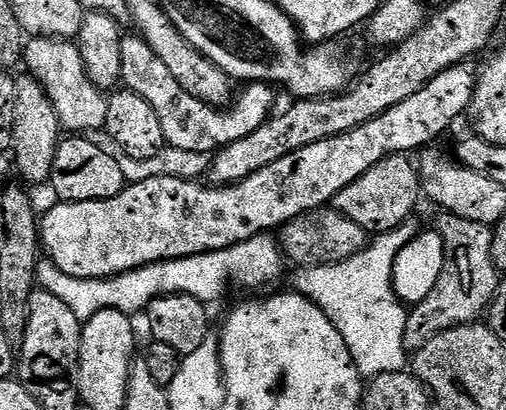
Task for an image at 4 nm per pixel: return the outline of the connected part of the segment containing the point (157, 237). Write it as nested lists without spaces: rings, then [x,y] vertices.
[[[466,61],[459,65],[451,65],[451,69],[443,69],[443,73],[439,73],[439,77],[431,77],[431,81],[427,81],[427,85],[423,85],[423,89],[419,89],[419,93],[415,93],[411,97],[407,97],[407,101],[399,101],[399,105],[395,105],[392,109],[387,109],[387,113],[383,113],[379,117],[375,117],[371,121],[367,121],[363,125],[359,125],[355,129],[351,129],[342,135],[335,137],[327,137],[318,143],[307,145],[303,149],[299,149],[295,153],[285,155],[279,161],[275,161],[271,165],[267,165],[263,169],[259,169],[255,173],[251,173],[251,177],[247,177],[238,183],[228,185],[208,185],[204,187],[204,182],[194,181],[191,179],[180,179],[179,177],[151,177],[147,181],[139,181],[138,183],[130,183],[125,190],[121,191],[115,197],[110,199],[100,199],[99,201],[83,201],[82,203],[66,203],[64,201],[54,202],[54,207],[50,209],[46,215],[42,214],[39,219],[39,230],[41,232],[41,245],[44,254],[47,256],[48,262],[53,263],[59,269],[63,269],[63,273],[67,273],[71,277],[79,277],[80,279],[110,279],[113,276],[125,274],[131,270],[137,270],[143,266],[149,266],[152,263],[166,262],[168,259],[191,257],[195,254],[205,254],[208,251],[225,250],[233,245],[239,245],[240,242],[247,241],[257,234],[265,232],[273,233],[278,229],[290,223],[295,217],[299,217],[308,211],[315,211],[318,207],[332,204],[336,200],[337,194],[341,192],[347,185],[351,185],[351,181],[359,181],[359,177],[363,177],[363,173],[367,173],[367,169],[371,169],[379,161],[383,161],[386,155],[403,155],[406,153],[417,153],[422,149],[428,148],[460,115],[464,116],[468,112],[471,101],[475,97],[475,89],[477,88],[478,68],[472,62]]]

